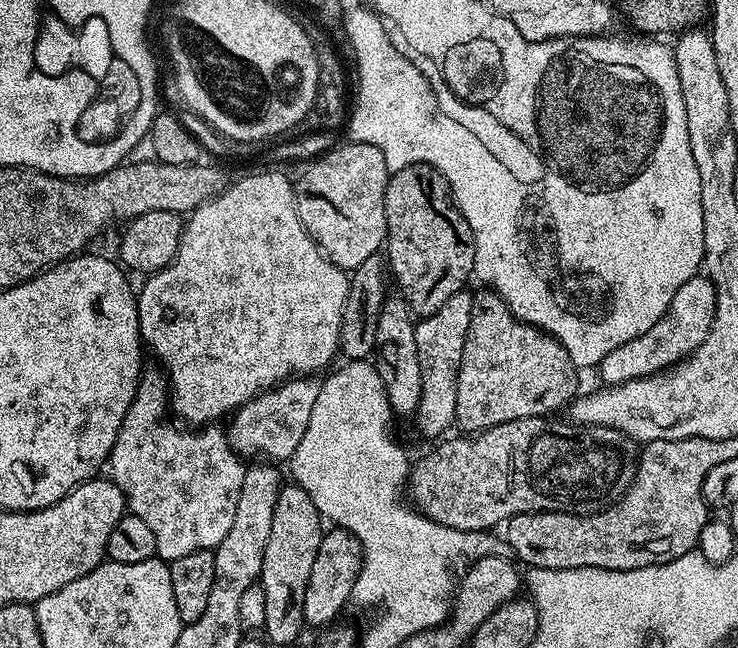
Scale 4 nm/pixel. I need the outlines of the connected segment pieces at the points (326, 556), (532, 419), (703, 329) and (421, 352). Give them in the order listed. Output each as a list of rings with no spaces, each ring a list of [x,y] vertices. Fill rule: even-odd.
[[[329,527],[320,540],[314,567],[310,569],[310,582],[306,582],[306,598],[302,598],[304,623],[309,629],[323,630],[344,607],[349,607],[352,587],[360,573],[360,544],[345,528]]]
[[[527,416],[526,418],[518,418],[517,420],[511,420],[510,422],[502,422],[498,426],[488,428],[485,432],[477,432],[475,434],[460,434],[457,440],[448,440],[444,438],[439,441],[440,444],[433,452],[428,452],[420,461],[413,463],[410,468],[410,503],[417,512],[422,513],[426,518],[430,518],[434,522],[438,522],[442,526],[450,526],[454,530],[462,530],[463,532],[486,532],[495,529],[495,524],[503,525],[512,516],[518,514],[526,514],[527,512],[573,512],[579,516],[593,516],[595,512],[605,512],[611,504],[616,503],[624,497],[624,493],[627,492],[629,486],[632,484],[632,479],[636,476],[636,461],[638,459],[638,444],[637,441],[630,439],[626,434],[622,434],[622,430],[614,430],[613,428],[607,428],[606,426],[590,426],[586,427],[584,424],[573,424],[567,419],[561,418],[561,420],[554,420],[558,418],[549,418],[548,416]]]
[[[698,274],[690,278],[674,294],[674,302],[670,302],[668,312],[646,330],[638,338],[626,342],[626,346],[618,346],[618,350],[610,350],[606,358],[598,365],[598,373],[605,385],[625,384],[643,376],[653,376],[656,372],[663,372],[680,363],[681,360],[692,355],[706,342],[706,334],[710,334],[710,326],[716,317],[716,288],[707,275]]]
[[[465,290],[446,298],[434,314],[423,317],[416,326],[416,341],[418,342],[418,362],[422,370],[422,394],[414,413],[414,421],[420,427],[424,436],[436,436],[440,438],[445,435],[448,427],[453,427],[456,418],[456,403],[458,402],[458,370],[462,362],[462,350],[466,346],[466,334],[470,330],[470,310],[472,309],[473,293]]]

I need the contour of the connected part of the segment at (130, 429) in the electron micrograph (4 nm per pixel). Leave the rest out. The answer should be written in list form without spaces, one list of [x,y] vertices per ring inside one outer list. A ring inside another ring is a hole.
[[[145,367],[140,373],[140,381],[136,387],[136,397],[130,406],[130,410],[126,414],[126,418],[122,422],[122,426],[118,430],[118,438],[112,447],[112,455],[108,457],[107,467],[112,468],[110,478],[122,490],[124,495],[124,503],[127,511],[133,516],[142,518],[142,522],[150,525],[150,531],[154,534],[154,542],[156,543],[156,556],[165,562],[171,562],[182,558],[182,554],[194,554],[198,550],[214,550],[222,542],[222,538],[226,538],[226,534],[230,534],[230,525],[234,523],[234,510],[238,510],[238,494],[242,494],[242,478],[246,471],[246,464],[241,457],[237,456],[236,451],[232,449],[232,444],[228,441],[228,433],[220,426],[200,426],[195,430],[189,430],[187,427],[175,428],[172,424],[164,421],[164,415],[170,412],[170,385],[166,379],[165,373],[159,367]],[[168,460],[192,460],[188,464],[188,469],[181,474],[177,480],[172,480],[168,484]]]

